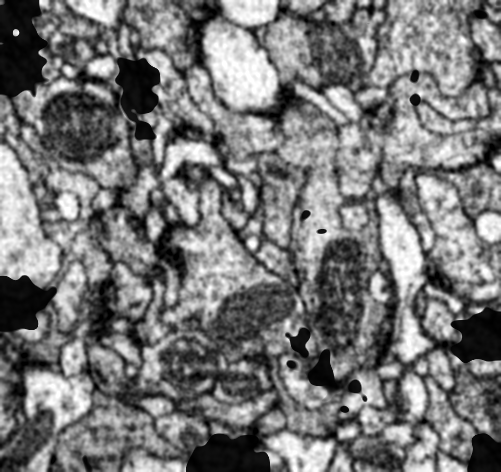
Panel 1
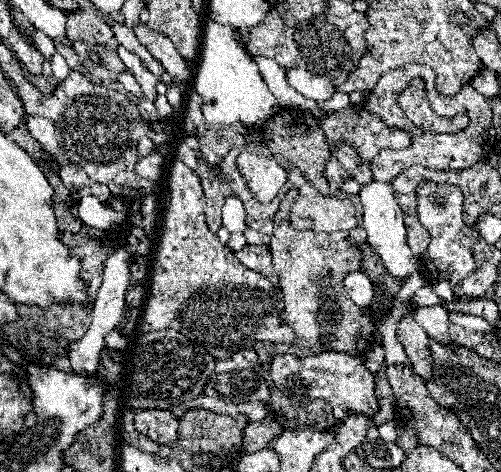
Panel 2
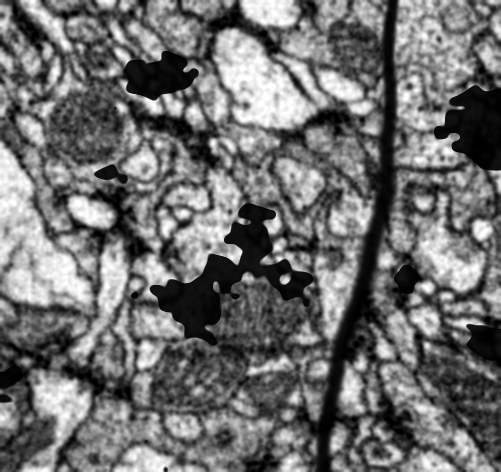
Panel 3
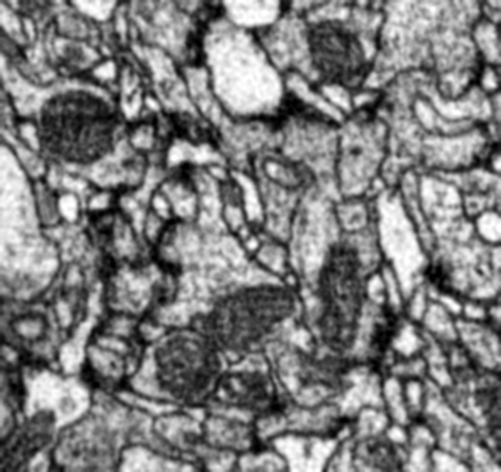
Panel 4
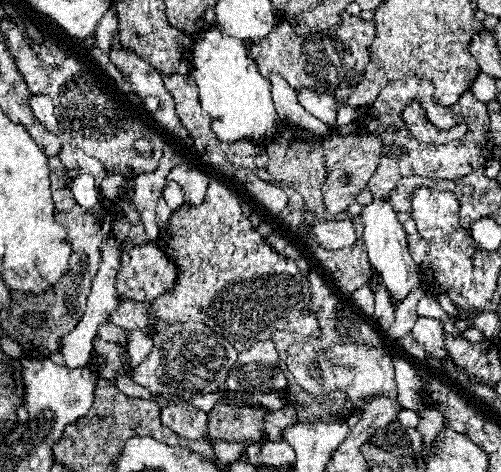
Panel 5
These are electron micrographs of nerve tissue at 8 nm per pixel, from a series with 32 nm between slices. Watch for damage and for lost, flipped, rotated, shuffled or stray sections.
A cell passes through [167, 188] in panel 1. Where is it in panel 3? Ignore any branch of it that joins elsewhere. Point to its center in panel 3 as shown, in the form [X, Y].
[197, 198]

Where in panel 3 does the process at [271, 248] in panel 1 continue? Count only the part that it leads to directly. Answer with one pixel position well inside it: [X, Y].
[297, 264]

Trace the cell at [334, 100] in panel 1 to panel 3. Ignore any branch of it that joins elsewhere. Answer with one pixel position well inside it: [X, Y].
[343, 88]

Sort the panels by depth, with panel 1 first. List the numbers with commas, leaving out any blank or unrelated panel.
1, 4, 5, 2, 3

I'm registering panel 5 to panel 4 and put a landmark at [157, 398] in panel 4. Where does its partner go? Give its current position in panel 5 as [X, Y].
[164, 389]

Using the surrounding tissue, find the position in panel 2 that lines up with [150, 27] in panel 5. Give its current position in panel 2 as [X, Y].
[177, 15]

